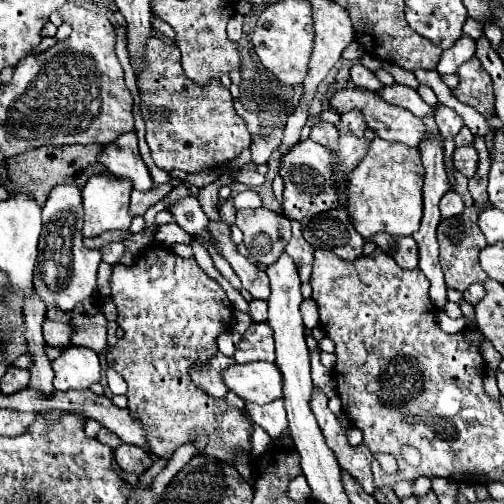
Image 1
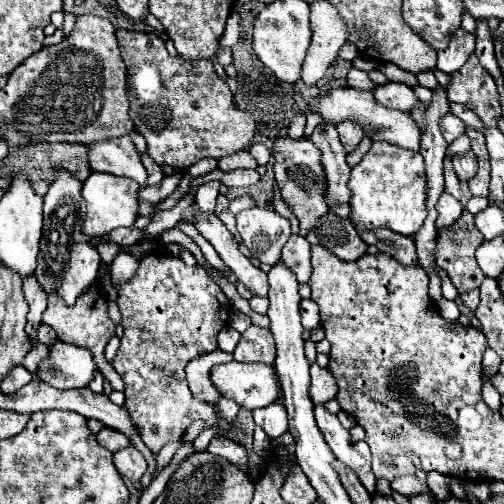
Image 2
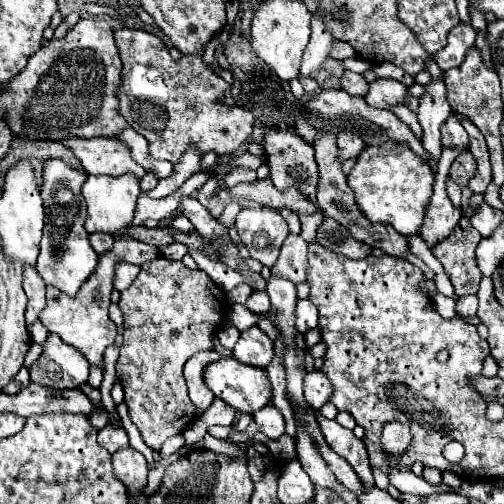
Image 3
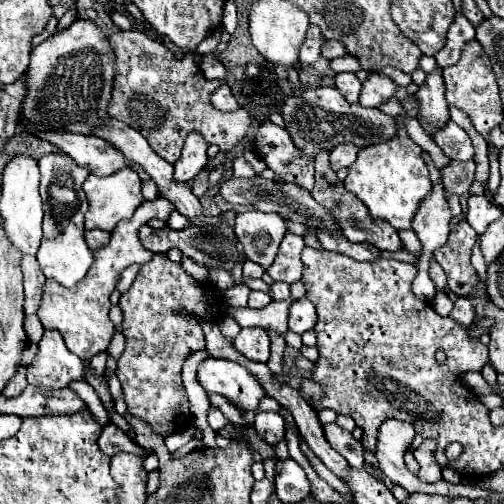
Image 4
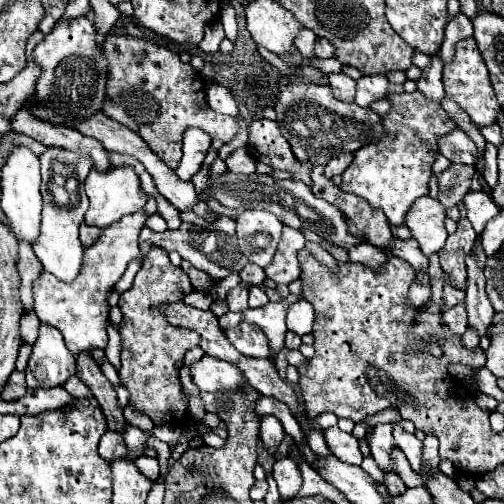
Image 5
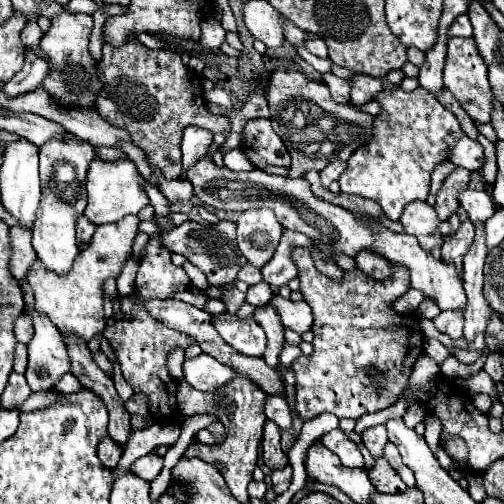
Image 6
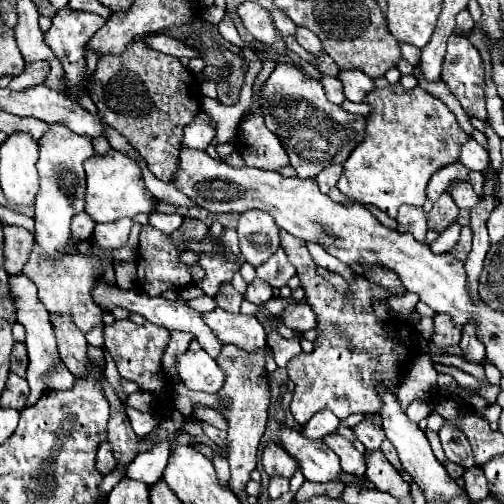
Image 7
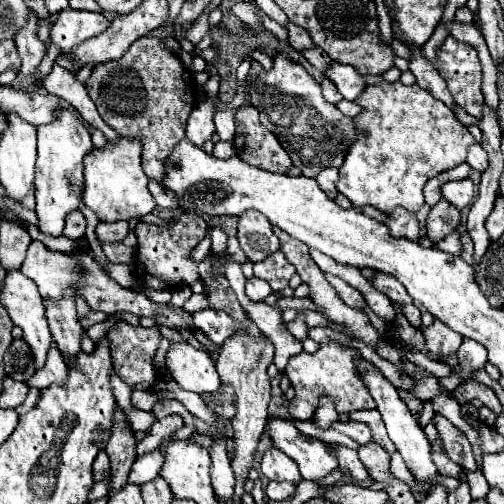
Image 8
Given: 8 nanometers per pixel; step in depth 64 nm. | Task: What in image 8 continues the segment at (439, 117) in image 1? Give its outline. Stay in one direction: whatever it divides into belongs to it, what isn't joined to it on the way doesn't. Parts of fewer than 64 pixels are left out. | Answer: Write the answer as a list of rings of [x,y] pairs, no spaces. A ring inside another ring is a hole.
[[[474,143],[468,148],[468,158],[466,162],[478,170],[478,172],[484,172],[488,168],[488,155],[486,151],[478,143]]]

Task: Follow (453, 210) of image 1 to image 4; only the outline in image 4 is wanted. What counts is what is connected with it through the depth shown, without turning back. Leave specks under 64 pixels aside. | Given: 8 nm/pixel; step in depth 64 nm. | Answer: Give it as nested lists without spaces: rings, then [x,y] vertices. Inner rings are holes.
[[[438,180],[434,190],[420,202],[420,208],[416,210],[416,220],[412,220],[412,230],[420,238],[424,258],[432,258],[434,250],[446,244],[450,234],[450,218],[452,214],[444,198],[442,180]]]

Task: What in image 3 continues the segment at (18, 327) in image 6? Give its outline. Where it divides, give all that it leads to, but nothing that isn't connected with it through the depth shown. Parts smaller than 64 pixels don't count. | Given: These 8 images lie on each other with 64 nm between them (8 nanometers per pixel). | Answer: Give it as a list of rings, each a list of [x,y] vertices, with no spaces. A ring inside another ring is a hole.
[[[36,320],[34,324],[30,324],[28,326],[28,332],[30,332],[30,338],[34,342],[38,342],[38,344],[42,344],[46,340],[46,336],[48,336],[48,330],[46,330],[46,326],[40,320]]]

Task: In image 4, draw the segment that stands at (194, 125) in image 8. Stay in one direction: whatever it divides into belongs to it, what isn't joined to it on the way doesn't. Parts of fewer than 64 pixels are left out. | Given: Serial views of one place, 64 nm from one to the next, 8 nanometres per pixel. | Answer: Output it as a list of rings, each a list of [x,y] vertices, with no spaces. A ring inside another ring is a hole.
[[[190,132],[186,136],[182,156],[174,164],[174,180],[190,182],[206,166],[206,162],[208,162],[206,150],[208,150],[208,142],[198,132]]]

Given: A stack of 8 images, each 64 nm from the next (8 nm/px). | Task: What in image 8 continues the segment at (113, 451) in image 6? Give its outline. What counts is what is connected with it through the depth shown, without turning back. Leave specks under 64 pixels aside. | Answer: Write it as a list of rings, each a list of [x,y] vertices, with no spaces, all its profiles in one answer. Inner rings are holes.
[[[104,450],[96,456],[96,460],[92,464],[92,474],[96,476],[96,482],[98,480],[106,480],[110,476],[110,460],[108,460],[108,456],[106,456]]]

